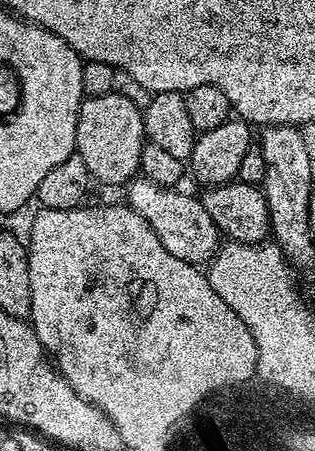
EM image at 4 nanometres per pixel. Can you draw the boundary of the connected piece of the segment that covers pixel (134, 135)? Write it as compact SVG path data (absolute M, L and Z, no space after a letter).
M117 93L98 95L97 97L85 97L78 111L75 156L80 157L82 163L86 163L89 178L96 180L97 177L104 185L127 186L128 182L140 173L140 160L142 159L142 151L145 144L144 114L138 106L130 103L130 99L126 99Z

